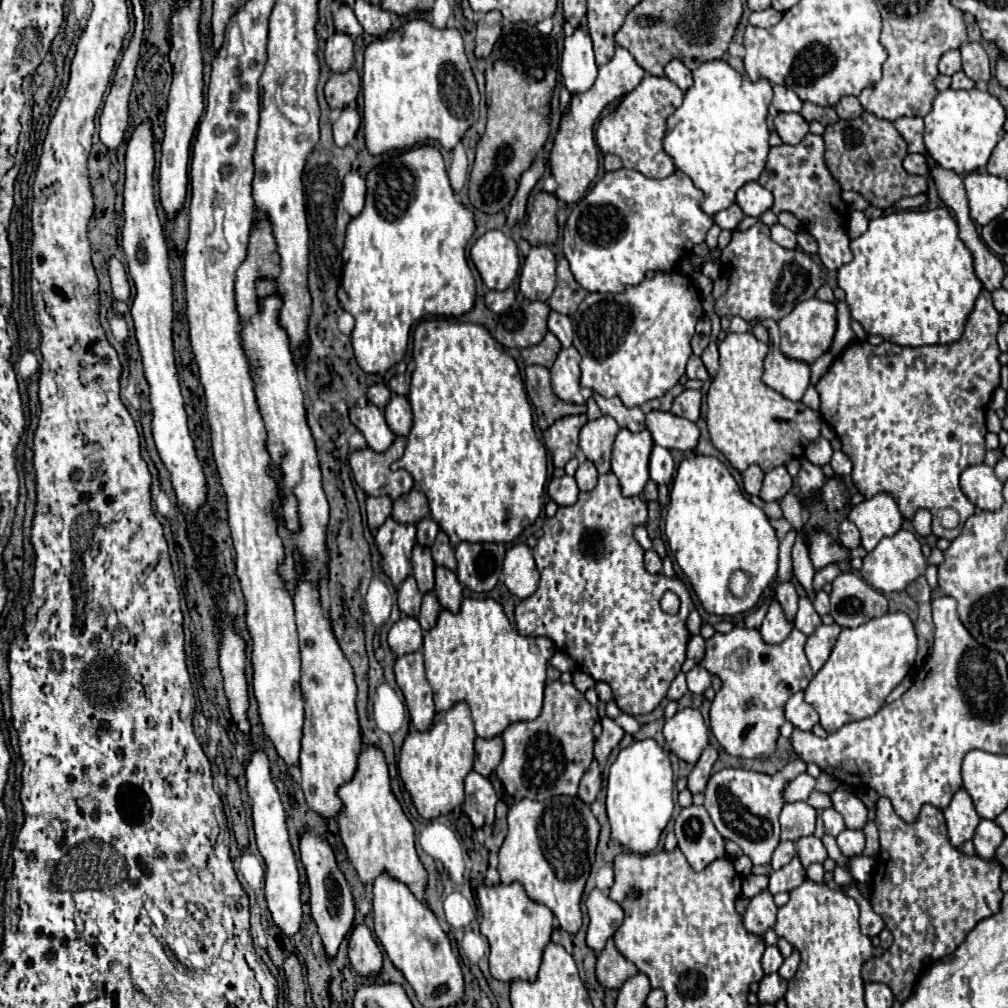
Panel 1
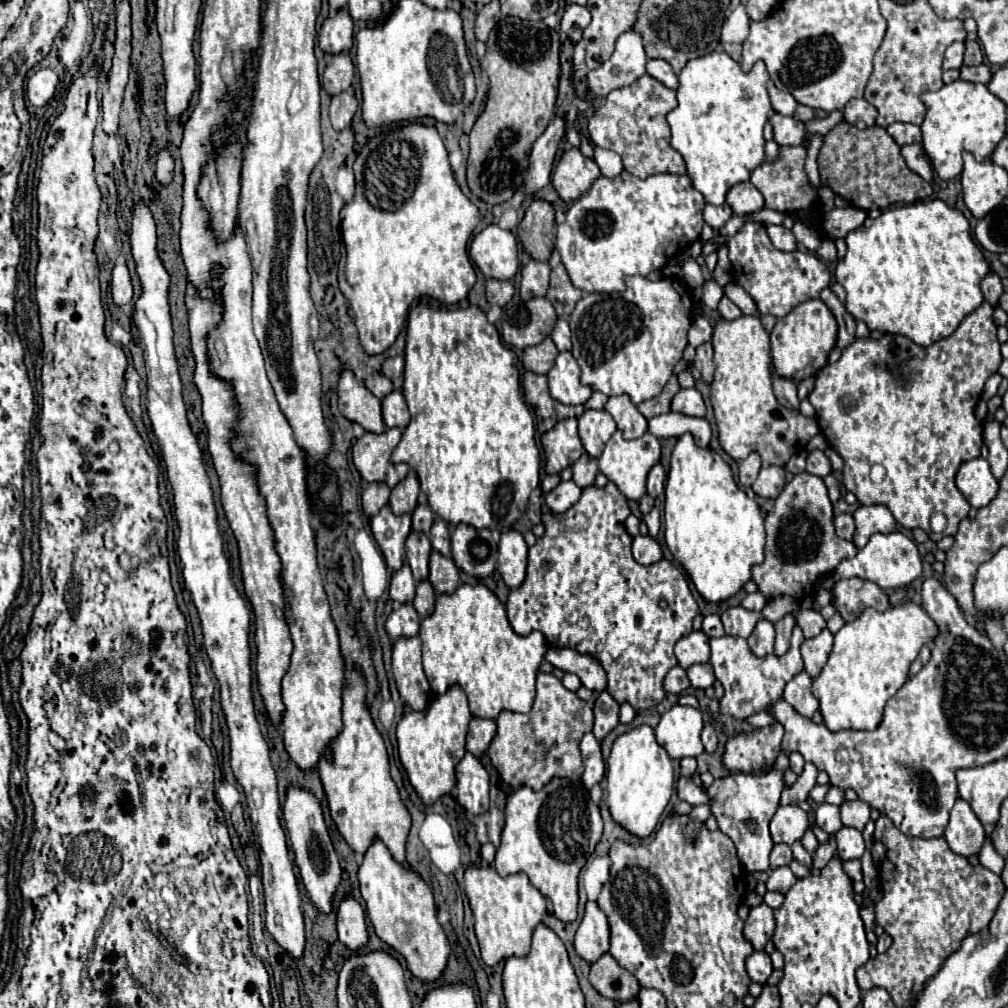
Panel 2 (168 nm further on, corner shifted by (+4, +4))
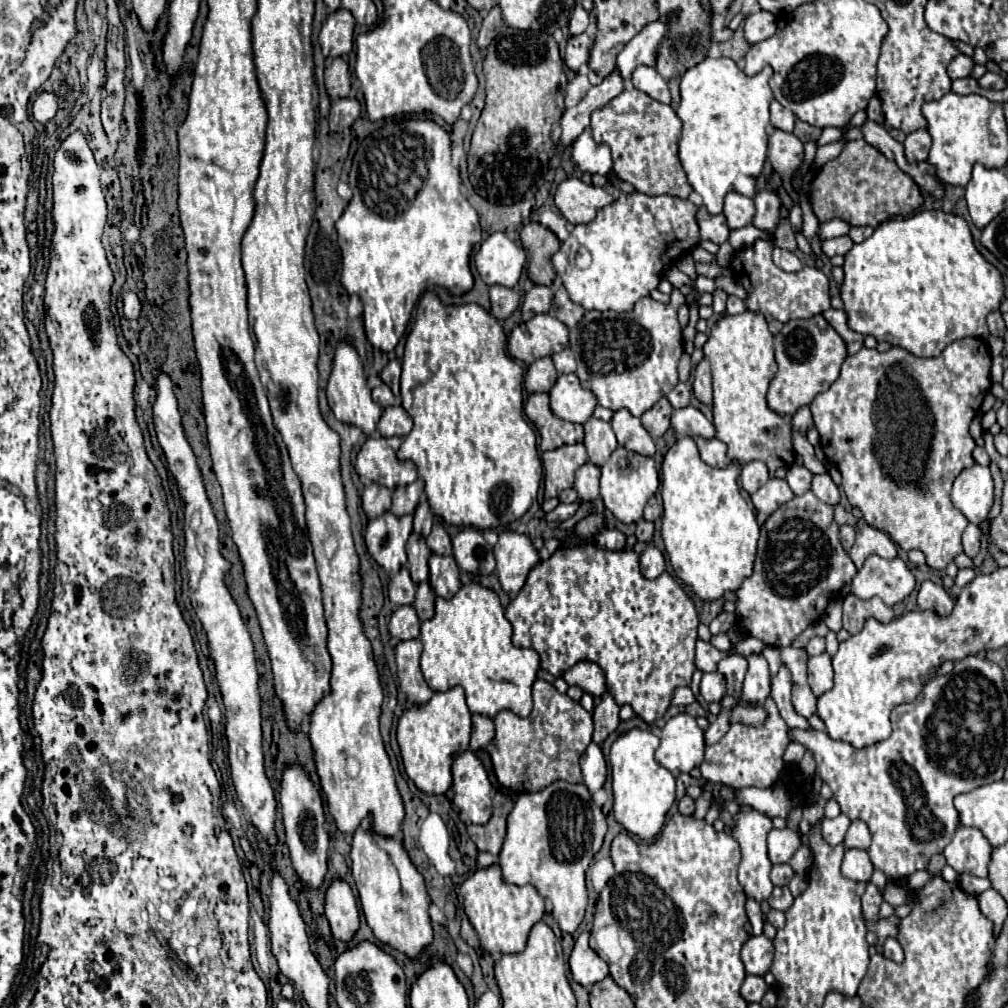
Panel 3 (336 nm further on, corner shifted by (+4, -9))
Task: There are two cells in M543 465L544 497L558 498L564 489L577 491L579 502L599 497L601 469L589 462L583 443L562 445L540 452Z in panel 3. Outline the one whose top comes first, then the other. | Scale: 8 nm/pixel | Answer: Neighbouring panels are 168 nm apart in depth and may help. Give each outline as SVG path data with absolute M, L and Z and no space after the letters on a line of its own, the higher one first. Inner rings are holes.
M583 443L562 445L556 449L540 452L540 456L545 499L558 498L558 494L564 489L573 488L576 470L589 462Z
M586 462L576 470L573 489L577 491L579 502L592 501L599 497L601 469L592 462Z

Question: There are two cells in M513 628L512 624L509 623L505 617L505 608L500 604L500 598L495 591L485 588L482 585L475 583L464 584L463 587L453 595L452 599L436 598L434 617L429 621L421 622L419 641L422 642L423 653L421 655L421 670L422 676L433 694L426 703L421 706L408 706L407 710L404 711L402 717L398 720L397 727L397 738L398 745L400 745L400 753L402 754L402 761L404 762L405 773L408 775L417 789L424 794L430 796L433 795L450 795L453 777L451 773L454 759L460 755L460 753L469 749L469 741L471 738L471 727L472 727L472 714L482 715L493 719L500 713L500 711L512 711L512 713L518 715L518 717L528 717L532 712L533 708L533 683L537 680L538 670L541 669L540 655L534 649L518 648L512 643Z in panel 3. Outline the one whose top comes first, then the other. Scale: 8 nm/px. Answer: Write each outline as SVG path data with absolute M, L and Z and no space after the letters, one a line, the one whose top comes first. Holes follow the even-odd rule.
M475 583L464 584L452 599L436 598L434 617L421 622L422 676L433 693L462 686L471 714L493 719L500 711L512 711L518 717L528 717L533 708L533 683L541 669L540 655L534 649L518 648L512 643L513 628L505 617L505 608L495 591Z
M463 687L433 693L426 705L408 706L397 726L397 742L408 778L424 794L450 795L454 759L469 749L471 738L472 714L468 710Z

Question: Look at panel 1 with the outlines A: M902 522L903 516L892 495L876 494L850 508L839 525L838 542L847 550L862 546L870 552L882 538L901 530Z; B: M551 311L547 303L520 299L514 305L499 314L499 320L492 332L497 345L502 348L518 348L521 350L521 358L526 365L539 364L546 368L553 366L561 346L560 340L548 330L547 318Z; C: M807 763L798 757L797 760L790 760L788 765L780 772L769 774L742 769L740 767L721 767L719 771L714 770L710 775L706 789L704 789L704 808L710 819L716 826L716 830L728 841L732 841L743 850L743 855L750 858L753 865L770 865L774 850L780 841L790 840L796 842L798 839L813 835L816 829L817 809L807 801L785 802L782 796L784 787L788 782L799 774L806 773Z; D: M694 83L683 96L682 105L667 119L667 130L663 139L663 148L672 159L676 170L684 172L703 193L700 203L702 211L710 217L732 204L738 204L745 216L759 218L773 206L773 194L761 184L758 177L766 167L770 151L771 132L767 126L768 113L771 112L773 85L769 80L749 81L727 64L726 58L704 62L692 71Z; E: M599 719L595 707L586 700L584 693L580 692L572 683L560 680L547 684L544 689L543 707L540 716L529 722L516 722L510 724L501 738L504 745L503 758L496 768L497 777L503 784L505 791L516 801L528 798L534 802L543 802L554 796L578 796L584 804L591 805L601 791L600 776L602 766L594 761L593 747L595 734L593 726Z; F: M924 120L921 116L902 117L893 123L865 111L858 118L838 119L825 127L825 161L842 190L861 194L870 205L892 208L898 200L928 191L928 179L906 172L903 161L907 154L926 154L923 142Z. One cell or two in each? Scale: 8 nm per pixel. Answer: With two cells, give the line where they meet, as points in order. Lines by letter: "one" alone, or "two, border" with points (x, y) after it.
A: two, border (845, 519), (849, 519), (857, 527), (861, 545)
B: two, border (548, 330), (537, 343), (520, 349)
C: two, border (785, 802), (778, 815), (781, 840)
D: two, border (756, 181), (752, 180), (744, 183), (735, 192), (735, 202)
E: two, border (593, 760), (581, 775), (576, 791), (577, 795)
F: two, border (893, 123), (902, 138), (909, 152)

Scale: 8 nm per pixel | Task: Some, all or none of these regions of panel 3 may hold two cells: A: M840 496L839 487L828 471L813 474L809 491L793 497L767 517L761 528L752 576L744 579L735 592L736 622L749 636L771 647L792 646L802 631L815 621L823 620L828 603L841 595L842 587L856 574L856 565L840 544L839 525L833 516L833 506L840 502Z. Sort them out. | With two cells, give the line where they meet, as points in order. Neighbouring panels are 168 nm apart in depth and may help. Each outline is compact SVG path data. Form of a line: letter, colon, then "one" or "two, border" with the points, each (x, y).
A: two, border (809, 491), (821, 500), (832, 506)

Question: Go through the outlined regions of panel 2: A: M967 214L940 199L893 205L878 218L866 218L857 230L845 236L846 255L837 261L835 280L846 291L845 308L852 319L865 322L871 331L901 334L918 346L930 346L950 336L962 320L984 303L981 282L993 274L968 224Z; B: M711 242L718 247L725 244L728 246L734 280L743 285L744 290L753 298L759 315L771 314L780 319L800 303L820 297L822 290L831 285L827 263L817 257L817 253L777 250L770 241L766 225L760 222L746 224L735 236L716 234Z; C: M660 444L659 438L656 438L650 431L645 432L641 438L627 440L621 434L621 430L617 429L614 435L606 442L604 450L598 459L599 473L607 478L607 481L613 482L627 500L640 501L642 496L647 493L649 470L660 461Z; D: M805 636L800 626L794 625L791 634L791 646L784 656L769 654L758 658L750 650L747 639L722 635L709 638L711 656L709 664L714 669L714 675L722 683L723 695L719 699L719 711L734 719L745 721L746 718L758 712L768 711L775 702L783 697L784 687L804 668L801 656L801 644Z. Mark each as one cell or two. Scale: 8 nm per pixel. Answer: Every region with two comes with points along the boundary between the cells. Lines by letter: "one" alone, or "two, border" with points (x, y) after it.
A: one
B: one
C: one
D: one

